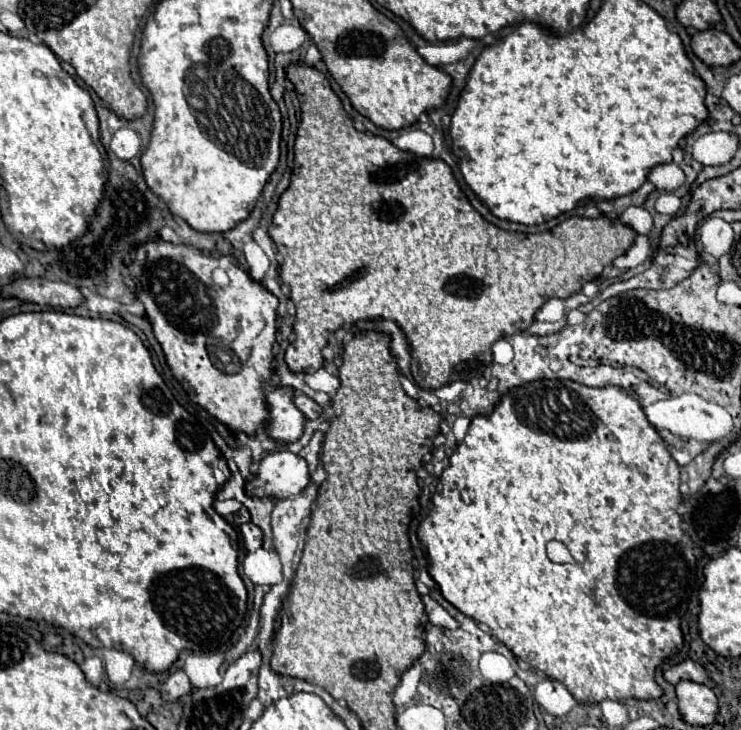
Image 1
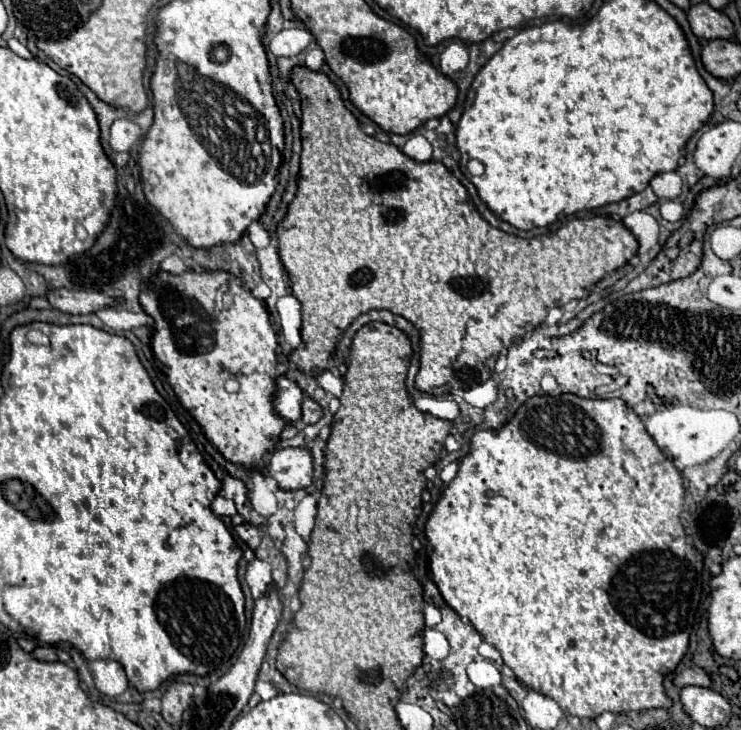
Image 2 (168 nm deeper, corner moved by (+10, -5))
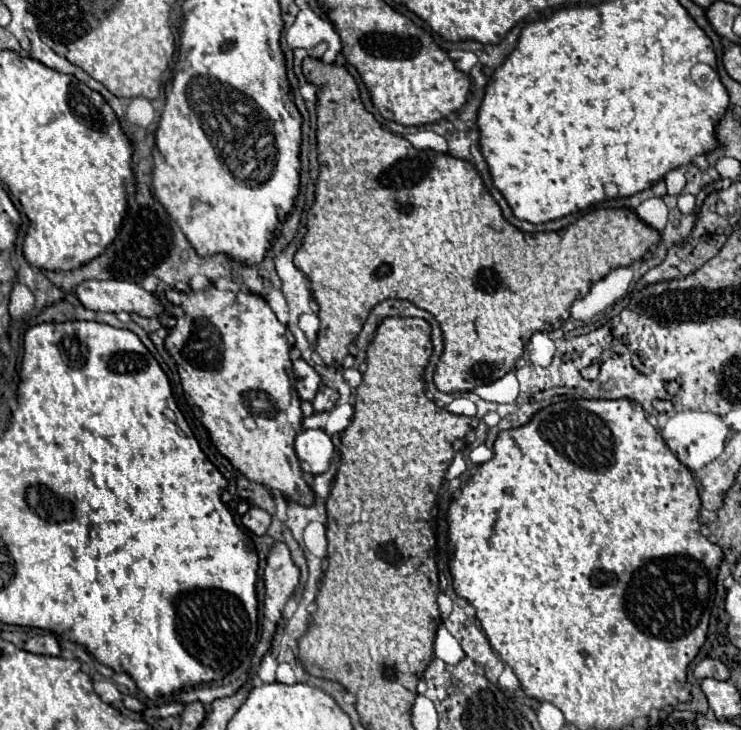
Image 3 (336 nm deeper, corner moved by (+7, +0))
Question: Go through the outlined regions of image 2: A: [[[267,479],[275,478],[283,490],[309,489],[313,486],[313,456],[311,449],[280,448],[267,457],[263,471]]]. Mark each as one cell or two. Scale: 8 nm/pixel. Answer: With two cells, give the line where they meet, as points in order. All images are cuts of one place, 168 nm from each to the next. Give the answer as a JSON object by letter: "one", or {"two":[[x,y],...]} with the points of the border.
{"A":"one"}

